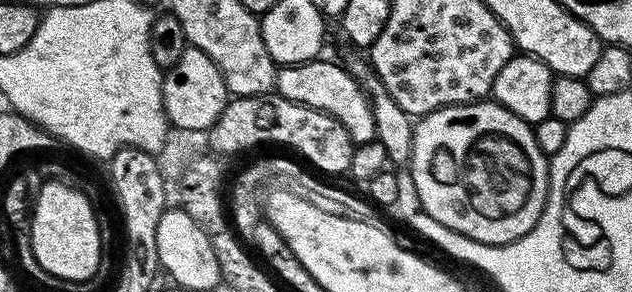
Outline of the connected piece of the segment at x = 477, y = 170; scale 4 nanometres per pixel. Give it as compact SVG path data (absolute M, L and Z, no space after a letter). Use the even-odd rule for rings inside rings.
M493 99L473 101L470 105L449 105L421 118L414 127L408 171L416 183L422 209L428 211L436 223L444 223L444 227L485 245L507 245L532 231L550 190L550 167L536 144L534 126L520 119L520 115L512 115L512 111Z

